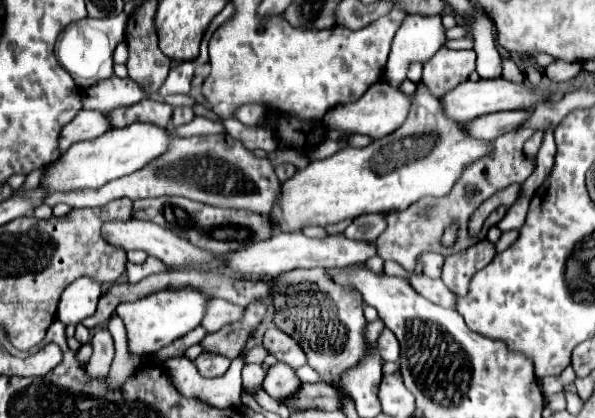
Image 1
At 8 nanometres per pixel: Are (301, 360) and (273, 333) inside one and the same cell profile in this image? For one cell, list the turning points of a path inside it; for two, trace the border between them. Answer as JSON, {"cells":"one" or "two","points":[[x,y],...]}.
{"cells":"one","points":[[295,349]]}

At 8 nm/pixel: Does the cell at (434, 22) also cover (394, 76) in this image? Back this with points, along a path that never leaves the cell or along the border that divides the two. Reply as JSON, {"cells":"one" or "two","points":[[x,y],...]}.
{"cells":"one","points":[[410,47]]}

